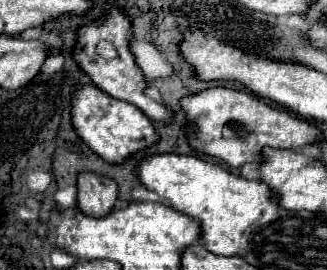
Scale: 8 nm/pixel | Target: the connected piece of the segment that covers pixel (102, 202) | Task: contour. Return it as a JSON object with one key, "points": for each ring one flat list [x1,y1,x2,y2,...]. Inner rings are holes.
{"points":[[91,172,79,174,77,190,79,210,85,210,85,216,103,218,115,208,117,184,111,178,103,178]]}

